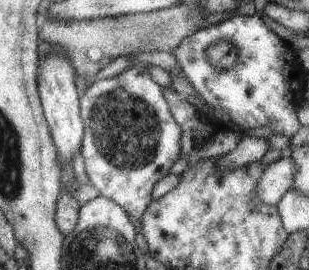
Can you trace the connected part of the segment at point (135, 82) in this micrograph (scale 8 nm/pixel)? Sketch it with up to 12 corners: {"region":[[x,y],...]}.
{"region":[[140,64],[78,96],[85,177],[139,219],[181,128]]}

